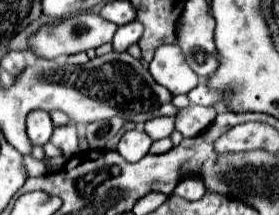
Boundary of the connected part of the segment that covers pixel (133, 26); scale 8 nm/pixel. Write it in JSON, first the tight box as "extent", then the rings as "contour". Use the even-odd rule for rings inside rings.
{"extent":[113,22,143,52],"contour":[[[129,22],[125,26],[119,26],[115,36],[113,36],[113,50],[115,52],[125,52],[131,44],[135,44],[143,34],[143,26],[139,22]]]}

